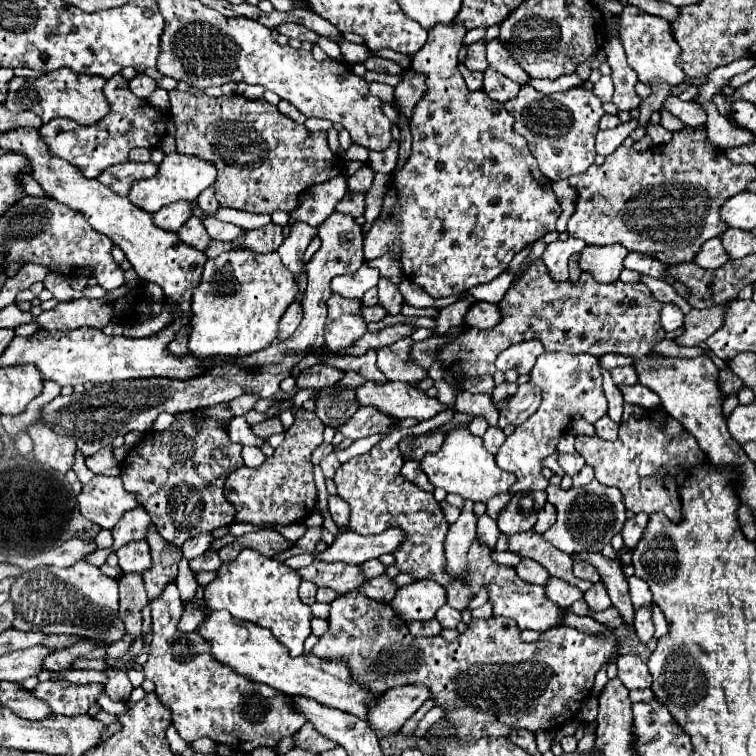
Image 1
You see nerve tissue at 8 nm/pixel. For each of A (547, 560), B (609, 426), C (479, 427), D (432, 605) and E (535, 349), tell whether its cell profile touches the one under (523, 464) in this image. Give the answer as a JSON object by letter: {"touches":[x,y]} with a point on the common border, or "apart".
{"A":"apart","B":{"touches":[600,418]},"C":"apart","D":"apart","E":{"touches":[535,361]}}

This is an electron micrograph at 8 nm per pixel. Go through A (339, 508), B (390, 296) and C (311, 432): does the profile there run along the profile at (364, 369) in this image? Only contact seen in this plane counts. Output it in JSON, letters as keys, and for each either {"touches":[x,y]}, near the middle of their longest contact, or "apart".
{"A":"apart","B":"apart","C":"apart"}

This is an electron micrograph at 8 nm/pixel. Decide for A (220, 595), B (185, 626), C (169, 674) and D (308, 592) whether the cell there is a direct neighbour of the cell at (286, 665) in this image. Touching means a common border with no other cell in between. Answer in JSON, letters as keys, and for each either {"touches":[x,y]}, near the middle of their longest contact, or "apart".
{"A":{"touches":[259,626]},"B":{"touches":[199,624]},"C":{"touches":[235,671]},"D":"apart"}

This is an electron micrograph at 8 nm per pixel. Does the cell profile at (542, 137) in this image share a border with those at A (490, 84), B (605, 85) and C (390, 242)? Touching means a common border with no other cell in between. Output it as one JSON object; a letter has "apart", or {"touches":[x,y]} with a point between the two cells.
{"A":{"touches":[515,95]},"B":{"touches":[596,95]},"C":{"touches":[526,143]}}

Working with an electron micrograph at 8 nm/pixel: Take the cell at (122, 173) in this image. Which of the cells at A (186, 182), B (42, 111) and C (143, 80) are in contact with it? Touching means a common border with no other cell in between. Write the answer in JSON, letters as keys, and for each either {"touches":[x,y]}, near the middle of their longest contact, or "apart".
{"A":{"touches":[141,179]},"B":"apart","C":"apart"}

